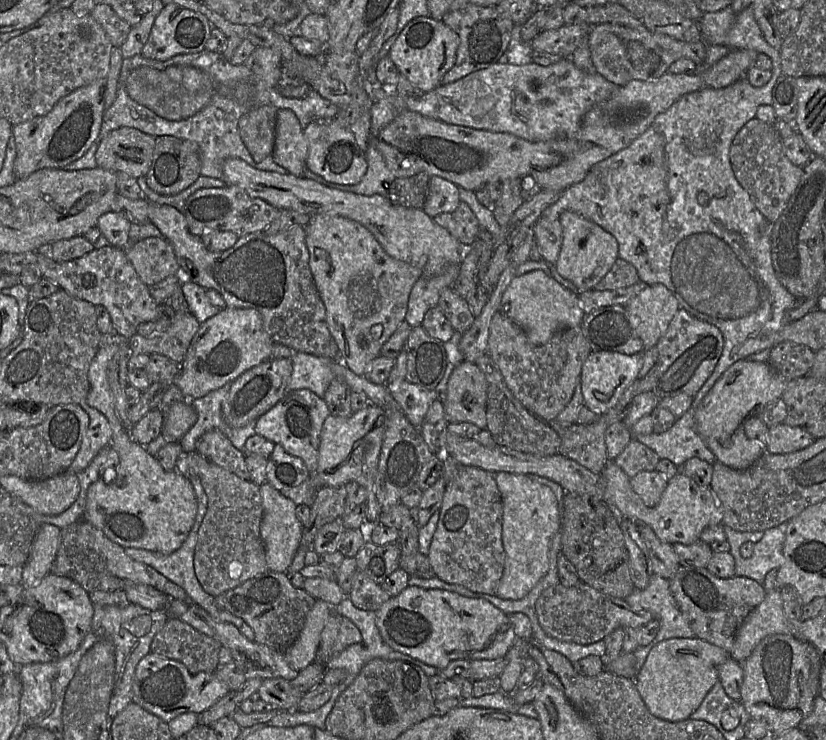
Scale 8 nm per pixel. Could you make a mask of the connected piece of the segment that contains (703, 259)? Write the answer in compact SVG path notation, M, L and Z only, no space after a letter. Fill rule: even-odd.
M746 76L739 78L732 84L722 88L704 88L695 92L691 92L681 96L666 111L656 116L653 125L643 134L637 137L628 147L611 155L607 159L595 164L586 177L579 183L573 184L565 189L559 198L547 207L542 217L551 220L559 219L564 211L575 212L582 217L596 223L605 231L610 233L618 242L619 258L632 264L639 275L641 282L647 285L663 284L676 297L682 309L685 309L692 316L702 321L708 322L716 326L722 333L724 338L724 348L721 357L707 381L703 384L699 392L694 396L693 404L680 418L676 419L673 426L663 433L654 433L648 435L636 435L634 439L653 450L660 459L668 459L677 467L691 458L699 458L710 464L716 462L715 455L709 449L705 441L695 429L695 412L707 393L714 387L715 383L721 378L724 372L734 363L747 359L755 362L768 362L771 349L781 343L780 331L792 322L786 319L786 312L791 309L797 299L781 284L775 274L772 263L771 244L772 244L772 225L766 217L760 212L749 193L737 181L734 174L729 152L732 141L740 129L751 119L756 118L757 111L760 106L772 106L772 90L776 81L768 81L764 86L752 86Z

